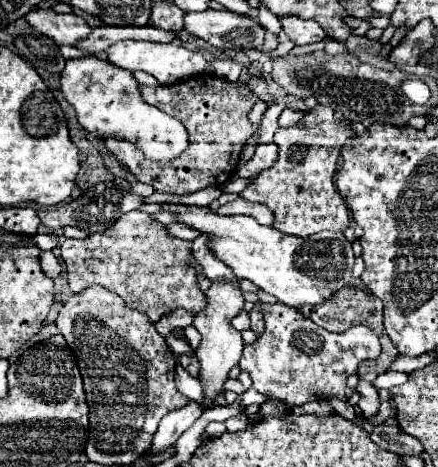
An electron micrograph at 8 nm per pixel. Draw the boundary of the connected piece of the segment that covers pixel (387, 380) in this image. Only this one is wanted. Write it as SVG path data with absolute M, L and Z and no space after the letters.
M386 371L382 375L378 375L378 379L374 381L376 389L390 389L390 387L396 387L400 383L406 383L408 379L408 373L394 373L394 371Z

